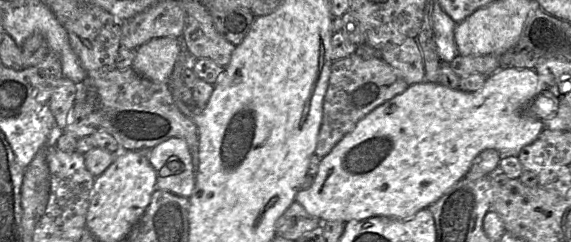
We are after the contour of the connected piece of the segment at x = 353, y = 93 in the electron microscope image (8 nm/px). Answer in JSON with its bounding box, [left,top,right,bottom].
[315,54,409,158]

